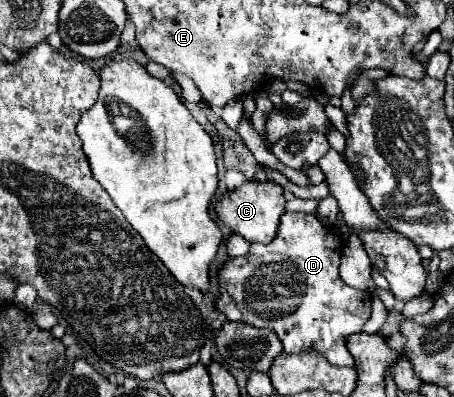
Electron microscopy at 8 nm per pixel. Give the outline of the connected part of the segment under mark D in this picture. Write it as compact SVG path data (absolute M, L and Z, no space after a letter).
M286 212L280 220L280 230L270 244L252 244L248 254L232 258L220 268L220 298L216 306L228 320L244 322L256 328L272 328L284 342L288 354L300 354L304 350L316 350L334 366L354 366L354 358L346 348L346 338L360 332L370 318L372 298L367 292L360 292L344 284L338 274L342 236L334 228L326 228L314 214Z

